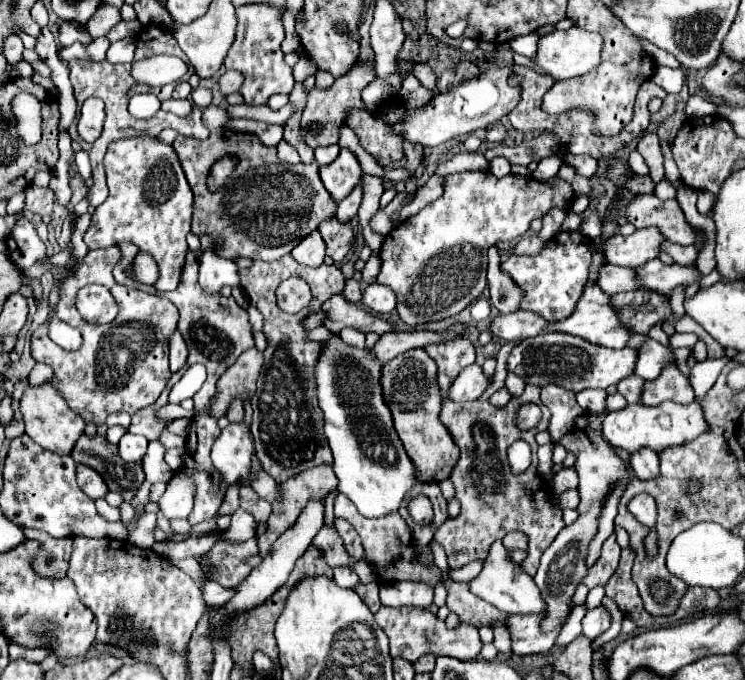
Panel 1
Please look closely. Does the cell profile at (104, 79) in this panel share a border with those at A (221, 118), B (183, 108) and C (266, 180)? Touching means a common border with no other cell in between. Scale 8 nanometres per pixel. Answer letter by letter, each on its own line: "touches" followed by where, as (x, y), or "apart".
A: touches (203, 122)
B: touches (177, 114)
C: touches (195, 138)

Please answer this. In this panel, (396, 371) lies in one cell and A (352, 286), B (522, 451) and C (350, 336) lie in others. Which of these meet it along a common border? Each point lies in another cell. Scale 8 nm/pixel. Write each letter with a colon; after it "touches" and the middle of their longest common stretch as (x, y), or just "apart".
A: apart
B: apart
C: apart

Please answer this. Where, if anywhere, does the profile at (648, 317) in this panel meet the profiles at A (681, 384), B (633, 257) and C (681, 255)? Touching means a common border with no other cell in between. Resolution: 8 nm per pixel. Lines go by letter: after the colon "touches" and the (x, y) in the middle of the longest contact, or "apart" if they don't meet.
A: apart
B: apart
C: apart

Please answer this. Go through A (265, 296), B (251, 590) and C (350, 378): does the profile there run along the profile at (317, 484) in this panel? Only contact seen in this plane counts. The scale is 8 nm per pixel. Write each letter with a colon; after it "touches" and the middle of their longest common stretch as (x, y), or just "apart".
A: touches (303, 470)
B: touches (292, 525)
C: touches (335, 475)

